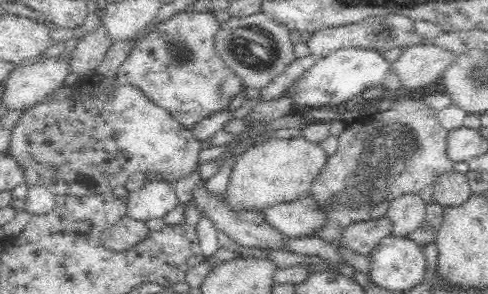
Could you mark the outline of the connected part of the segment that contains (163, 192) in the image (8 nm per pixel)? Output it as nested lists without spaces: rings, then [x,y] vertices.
[[[163,179],[146,181],[140,188],[129,191],[127,215],[141,221],[166,216],[179,203],[174,190],[174,184]]]

